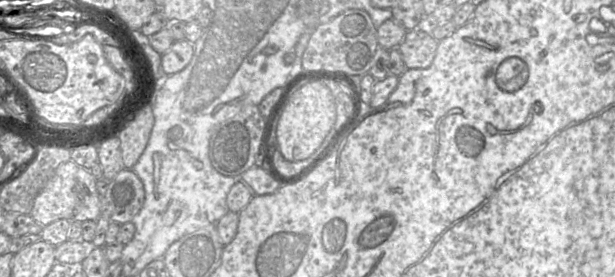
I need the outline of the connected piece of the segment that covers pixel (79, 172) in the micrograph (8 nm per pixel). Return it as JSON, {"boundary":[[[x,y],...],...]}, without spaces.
{"boundary":[[[73,160],[60,164],[35,198],[30,213],[31,217],[43,227],[60,219],[97,221],[101,213],[96,181],[96,178],[89,170],[78,165]]]}

